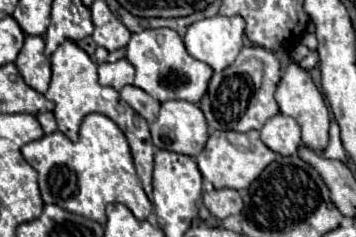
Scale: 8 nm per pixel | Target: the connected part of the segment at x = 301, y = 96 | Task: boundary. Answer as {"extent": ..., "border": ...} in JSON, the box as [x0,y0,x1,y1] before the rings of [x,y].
{"extent":[276,62,330,152],"border":[[[292,62],[284,74],[282,80],[276,88],[276,102],[280,106],[280,112],[286,116],[292,116],[300,128],[302,128],[302,144],[314,152],[324,152],[324,148],[328,146],[328,128],[330,128],[330,114],[328,108],[324,104],[322,94],[318,92],[316,84],[312,82],[310,74],[306,70],[302,70],[296,62]]]}

